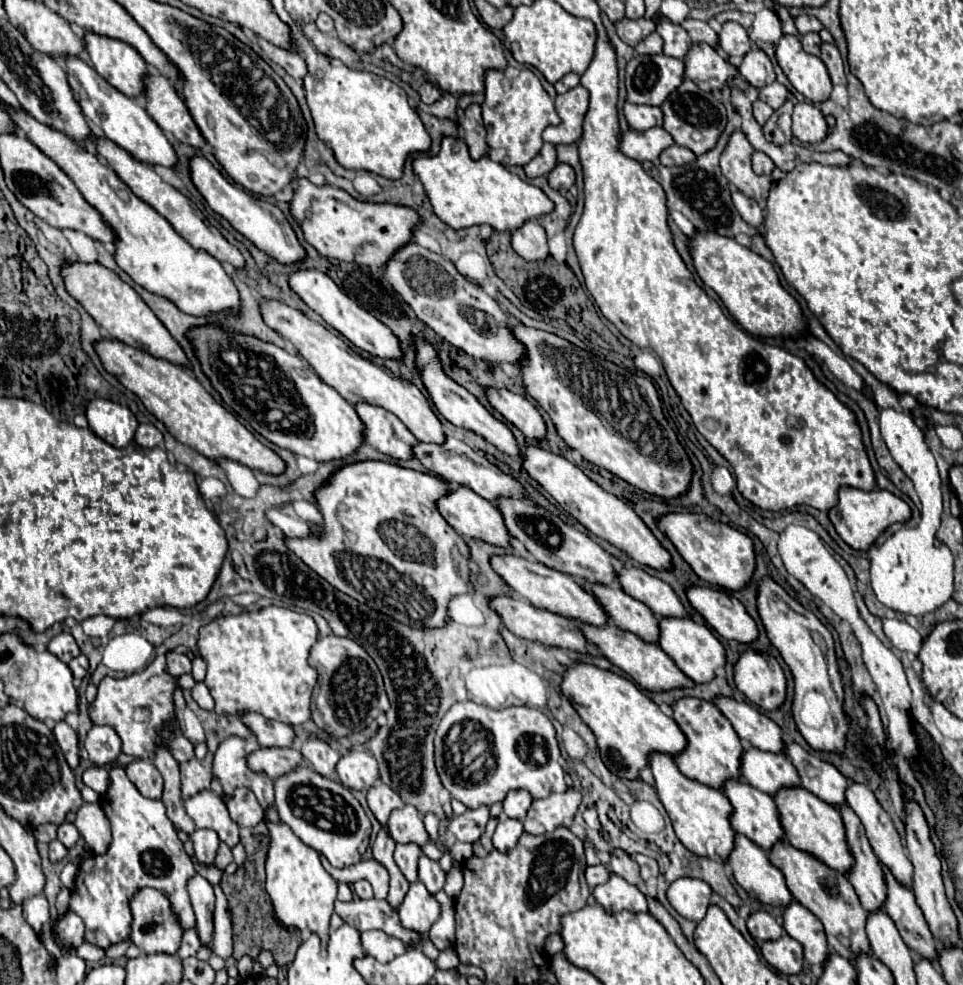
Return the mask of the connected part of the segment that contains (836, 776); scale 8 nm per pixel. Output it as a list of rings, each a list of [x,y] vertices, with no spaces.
[[[796,742],[786,746],[786,756],[796,766],[796,770],[802,778],[802,786],[808,792],[812,792],[814,796],[818,796],[820,800],[824,800],[826,804],[836,806],[836,808],[846,804],[848,780],[832,764],[808,754]]]

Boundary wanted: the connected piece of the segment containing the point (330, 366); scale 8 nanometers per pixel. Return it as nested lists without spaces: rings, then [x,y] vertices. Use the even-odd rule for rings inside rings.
[[[268,300],[268,304],[262,306],[262,318],[266,318],[266,324],[274,330],[278,330],[288,342],[292,342],[298,352],[302,354],[304,360],[314,368],[314,372],[328,384],[332,386],[344,400],[350,404],[366,402],[372,406],[380,406],[388,412],[392,412],[396,418],[402,420],[402,424],[420,440],[420,442],[432,442],[432,444],[444,444],[446,434],[442,430],[440,420],[432,412],[426,396],[408,380],[396,378],[384,368],[374,366],[370,360],[362,358],[358,352],[348,348],[348,344],[338,338],[336,334],[328,332],[322,324],[310,320],[302,312],[282,304]]]

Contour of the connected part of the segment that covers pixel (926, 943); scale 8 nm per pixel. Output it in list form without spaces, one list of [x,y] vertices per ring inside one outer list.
[[[886,868],[884,874],[886,884],[890,886],[890,894],[884,906],[886,914],[894,920],[902,940],[918,958],[936,962],[938,960],[936,942],[934,936],[930,934],[930,928],[926,926],[926,920],[922,918],[922,910],[918,910],[918,904],[914,902],[914,892],[910,888],[904,888],[900,882],[894,882]]]

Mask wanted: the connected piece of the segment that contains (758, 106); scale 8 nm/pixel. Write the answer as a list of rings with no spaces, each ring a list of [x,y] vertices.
[[[756,100],[754,102],[754,118],[758,120],[758,124],[764,124],[770,118],[772,112],[774,110],[770,106],[766,106],[766,102],[762,102],[762,100]]]

